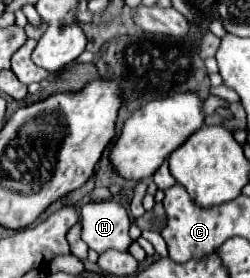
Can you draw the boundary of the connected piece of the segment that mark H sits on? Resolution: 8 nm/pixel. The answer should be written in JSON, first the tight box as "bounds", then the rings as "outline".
{"bounds":[82,199,132,253],"outline":[[[110,199],[110,201],[90,201],[82,205],[82,239],[86,245],[98,253],[108,249],[128,251],[132,239],[126,233],[130,229],[130,217],[126,209]]]}

